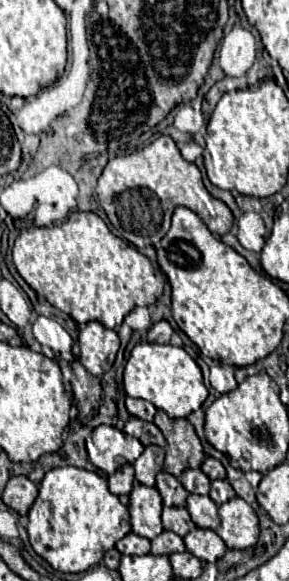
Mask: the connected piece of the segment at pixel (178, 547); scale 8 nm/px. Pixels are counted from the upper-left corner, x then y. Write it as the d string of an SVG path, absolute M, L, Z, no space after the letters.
M162 531L158 537L152 539L152 555L172 555L172 553L182 553L184 551L184 541L172 531Z

